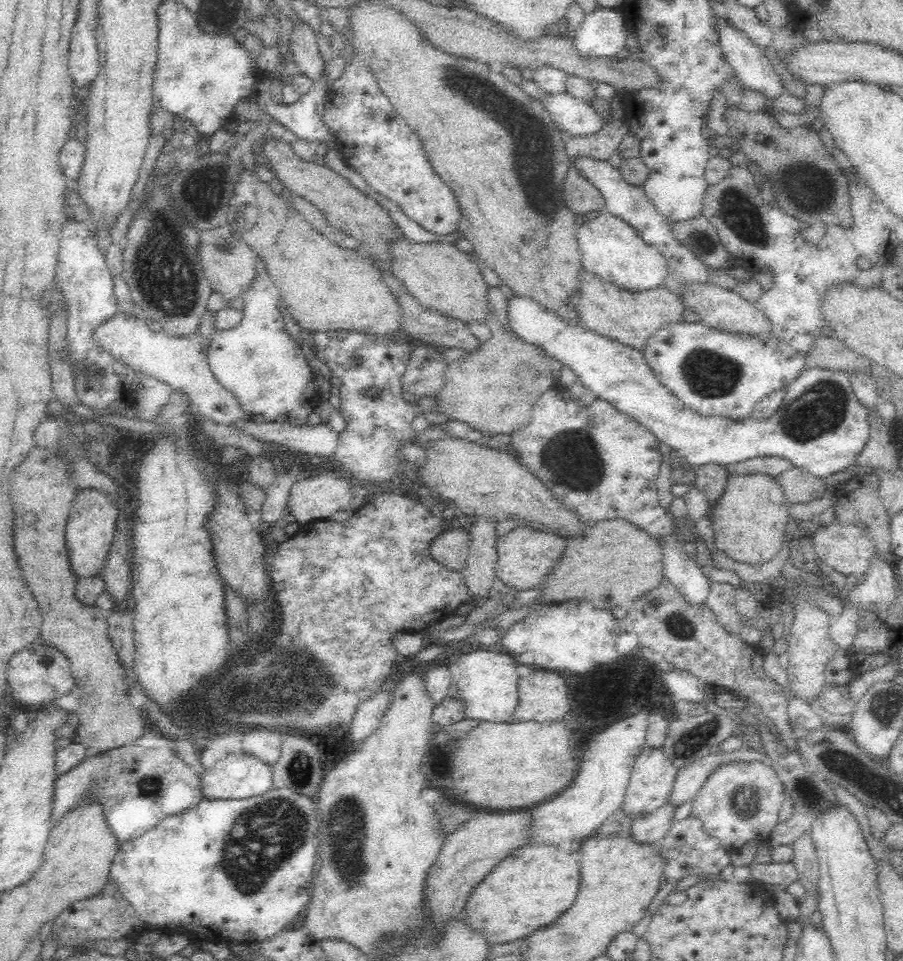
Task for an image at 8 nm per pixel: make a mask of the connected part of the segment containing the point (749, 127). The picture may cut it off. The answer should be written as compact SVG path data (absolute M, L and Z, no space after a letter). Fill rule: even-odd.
M729 102L725 107L722 118L728 124L727 136L736 140L736 149L746 155L748 162L758 166L759 182L770 186L778 210L814 225L818 220L824 220L818 223L838 224L846 229L855 225L850 179L820 139L819 130L810 124L784 128L775 113L767 109L748 111L740 104Z

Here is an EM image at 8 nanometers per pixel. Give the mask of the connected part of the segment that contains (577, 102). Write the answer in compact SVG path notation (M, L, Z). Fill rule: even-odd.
M565 91L540 94L543 107L567 136L596 136L604 128L603 118L586 101Z

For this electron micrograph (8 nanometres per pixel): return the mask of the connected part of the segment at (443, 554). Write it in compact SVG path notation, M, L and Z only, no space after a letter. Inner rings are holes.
M458 525L454 527L447 527L444 532L446 532L444 536L438 536L438 538L434 540L434 544L432 544L432 556L434 556L434 560L438 560L438 562L440 562L440 564L448 570L458 570L463 572L468 562L468 532L465 527L460 527Z

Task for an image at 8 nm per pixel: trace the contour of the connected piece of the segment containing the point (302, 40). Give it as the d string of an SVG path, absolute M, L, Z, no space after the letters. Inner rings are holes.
M306 23L293 30L290 51L291 61L296 63L301 74L308 78L316 78L326 66L316 45L314 30Z

